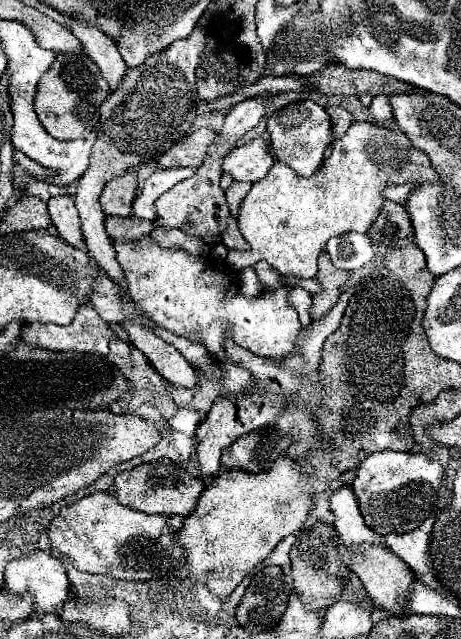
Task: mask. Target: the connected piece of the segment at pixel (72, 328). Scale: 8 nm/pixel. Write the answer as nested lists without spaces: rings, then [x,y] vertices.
[[[86,304],[80,308],[76,314],[76,320],[68,326],[58,326],[58,324],[24,324],[22,326],[22,336],[20,340],[28,340],[28,344],[40,344],[42,348],[48,348],[52,352],[64,352],[64,350],[76,350],[76,352],[92,352],[92,354],[102,354],[106,356],[108,342],[114,340],[116,334],[110,330],[110,324],[100,318],[100,314],[94,310],[92,304]]]

